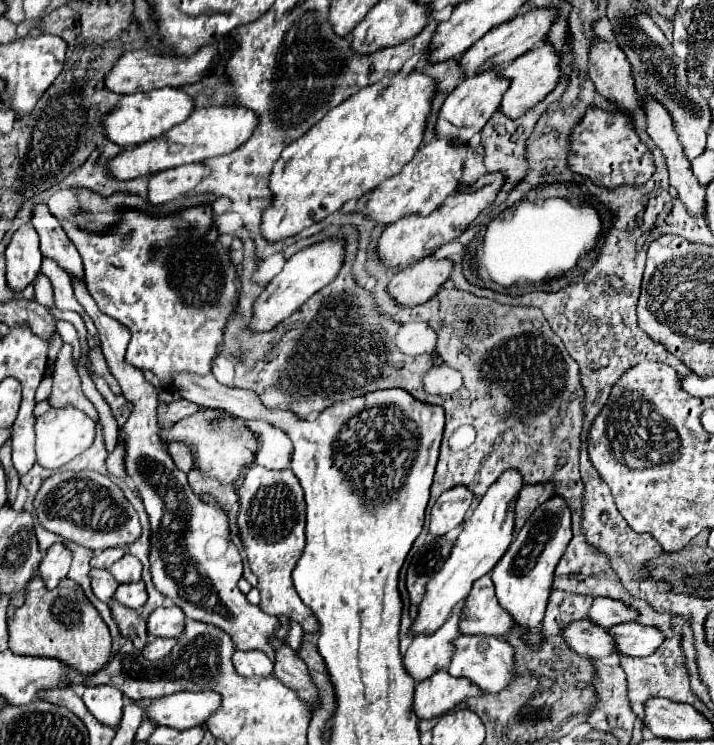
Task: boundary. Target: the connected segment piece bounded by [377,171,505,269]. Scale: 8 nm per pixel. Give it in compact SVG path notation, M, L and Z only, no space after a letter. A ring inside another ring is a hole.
M501 171L485 173L475 183L459 187L455 193L451 193L445 199L445 203L441 203L433 213L429 213L429 215L411 213L411 215L401 217L399 221L391 223L383 231L383 235L379 239L379 245L377 245L381 259L387 261L389 265L397 265L401 269L401 267L407 267L407 265L423 259L425 255L435 253L443 243L457 239L469 227L469 223L473 219L477 219L477 215L481 211L485 211L489 205L493 205L499 189L503 187L503 183L505 183L505 175Z

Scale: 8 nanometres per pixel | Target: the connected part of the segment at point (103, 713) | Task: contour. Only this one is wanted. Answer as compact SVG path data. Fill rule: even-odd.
M111 685L85 687L83 703L97 721L115 727L123 715L123 693Z

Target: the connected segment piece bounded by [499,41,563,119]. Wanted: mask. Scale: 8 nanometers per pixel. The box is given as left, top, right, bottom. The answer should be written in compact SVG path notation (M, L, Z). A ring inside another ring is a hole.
M543 41L541 47L535 47L527 53L523 53L519 59L515 59L513 63L509 63L507 67L501 69L501 75L511 81L509 91L505 93L503 101L501 101L501 111L511 117L517 119L521 115L525 115L525 111L529 111L531 107L535 107L539 101L543 101L559 83L563 71L561 71L561 55L555 51L555 47L549 41Z

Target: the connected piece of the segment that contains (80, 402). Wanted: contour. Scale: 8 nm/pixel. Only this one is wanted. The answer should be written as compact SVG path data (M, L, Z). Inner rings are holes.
M63 343L59 357L55 361L55 369L53 369L53 391L51 391L51 405L67 405L71 403L73 407L81 407L81 411L85 411L87 415L91 415L95 421L99 419L97 409L93 407L93 403L83 395L81 391L81 381L79 381L79 373L75 369L73 363L73 347L69 343Z

